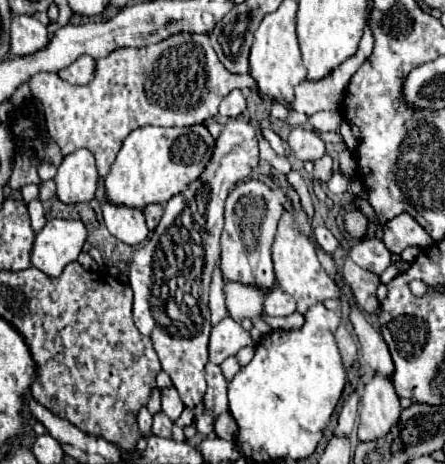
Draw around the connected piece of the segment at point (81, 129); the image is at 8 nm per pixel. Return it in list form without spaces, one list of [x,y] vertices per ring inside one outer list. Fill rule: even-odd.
[[[177,34],[173,38],[167,38],[165,42],[159,42],[157,46],[147,48],[125,48],[115,50],[109,54],[109,58],[97,60],[95,78],[85,86],[73,86],[65,80],[61,80],[57,74],[35,74],[29,80],[29,88],[35,100],[43,104],[49,134],[59,144],[61,152],[67,156],[79,148],[87,148],[93,152],[97,160],[99,176],[105,178],[109,174],[111,164],[115,162],[115,156],[123,144],[123,140],[139,126],[193,126],[203,124],[205,120],[213,118],[217,114],[217,108],[221,100],[235,88],[255,88],[253,78],[249,74],[231,74],[225,70],[225,66],[219,62],[209,36],[207,34]]]

